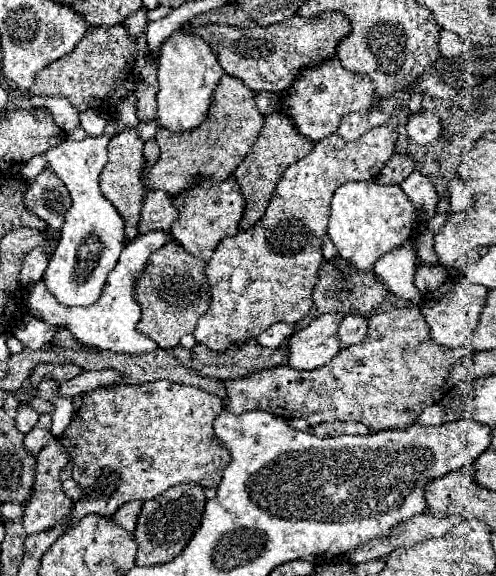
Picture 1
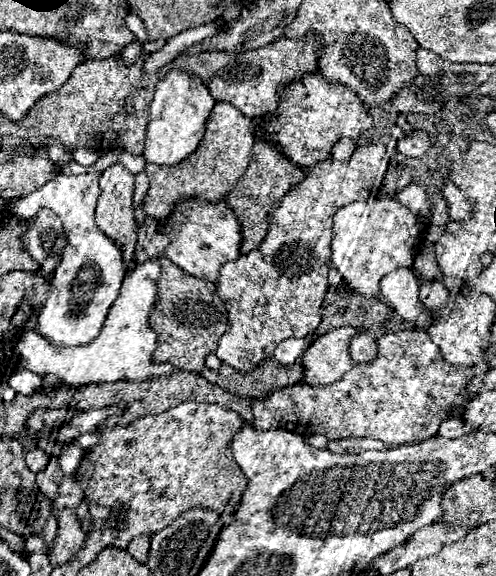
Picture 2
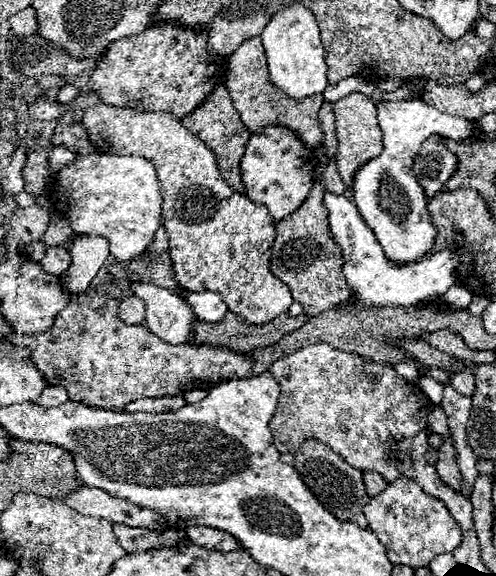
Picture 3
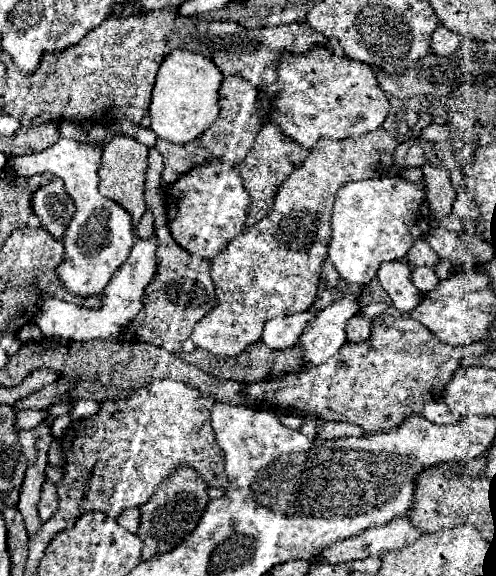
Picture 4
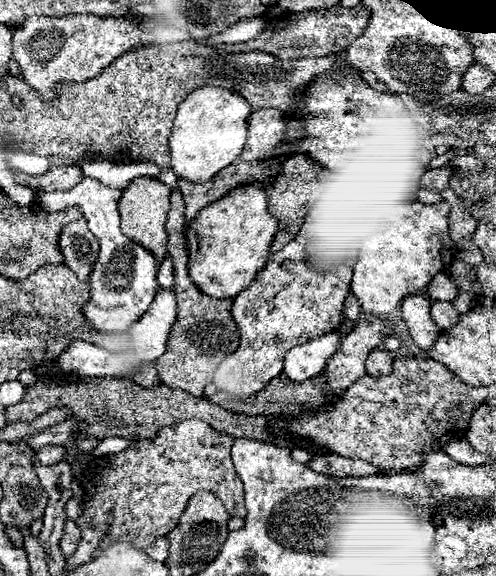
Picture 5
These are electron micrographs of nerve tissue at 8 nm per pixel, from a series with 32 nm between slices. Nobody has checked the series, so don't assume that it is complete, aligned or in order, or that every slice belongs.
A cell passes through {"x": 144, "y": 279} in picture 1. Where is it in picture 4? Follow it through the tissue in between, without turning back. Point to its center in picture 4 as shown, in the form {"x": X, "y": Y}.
{"x": 181, "y": 292}

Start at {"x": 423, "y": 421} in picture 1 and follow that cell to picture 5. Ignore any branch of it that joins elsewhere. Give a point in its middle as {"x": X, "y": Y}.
{"x": 464, "y": 454}

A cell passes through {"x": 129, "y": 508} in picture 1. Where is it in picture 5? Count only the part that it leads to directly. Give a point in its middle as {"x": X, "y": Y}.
{"x": 159, "y": 551}

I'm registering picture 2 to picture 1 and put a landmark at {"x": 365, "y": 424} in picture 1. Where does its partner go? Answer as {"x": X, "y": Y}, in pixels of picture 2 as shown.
{"x": 384, "y": 440}

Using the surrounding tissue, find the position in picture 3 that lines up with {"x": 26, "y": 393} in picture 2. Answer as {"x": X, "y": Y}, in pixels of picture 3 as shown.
{"x": 456, "y": 310}

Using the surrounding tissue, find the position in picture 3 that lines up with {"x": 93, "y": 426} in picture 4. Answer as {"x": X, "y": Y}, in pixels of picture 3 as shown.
{"x": 398, "y": 392}

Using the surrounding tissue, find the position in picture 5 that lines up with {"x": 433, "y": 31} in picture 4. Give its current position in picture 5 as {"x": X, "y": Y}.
{"x": 467, "y": 69}

